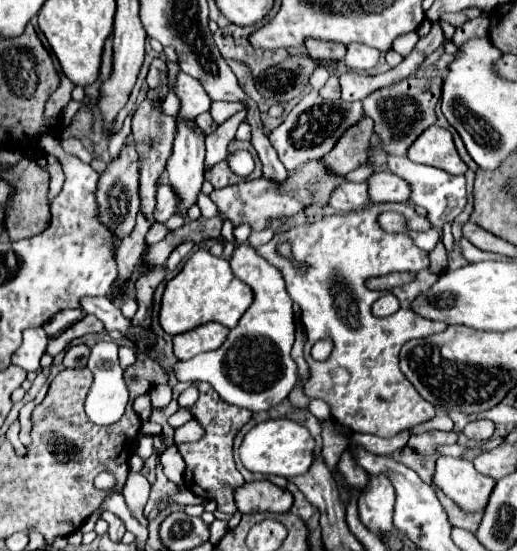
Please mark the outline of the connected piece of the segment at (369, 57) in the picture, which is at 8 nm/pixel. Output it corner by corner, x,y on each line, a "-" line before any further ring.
349,43
347,45
347,55
345,55
343,61
353,71
369,71
371,67
377,65
379,51
365,45
365,43

